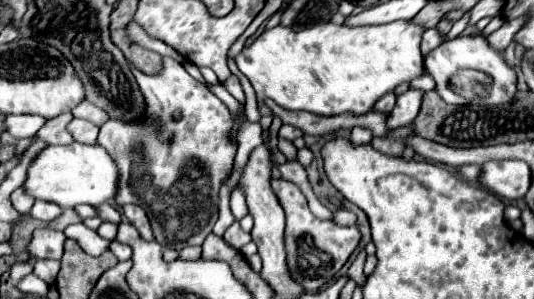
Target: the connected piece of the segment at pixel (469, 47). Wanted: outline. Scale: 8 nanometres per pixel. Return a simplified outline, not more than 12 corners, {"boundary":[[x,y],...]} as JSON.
{"boundary":[[485,36],[445,40],[425,58],[447,104],[467,104],[451,90],[463,68],[489,74],[485,104],[507,104],[517,72]]}

